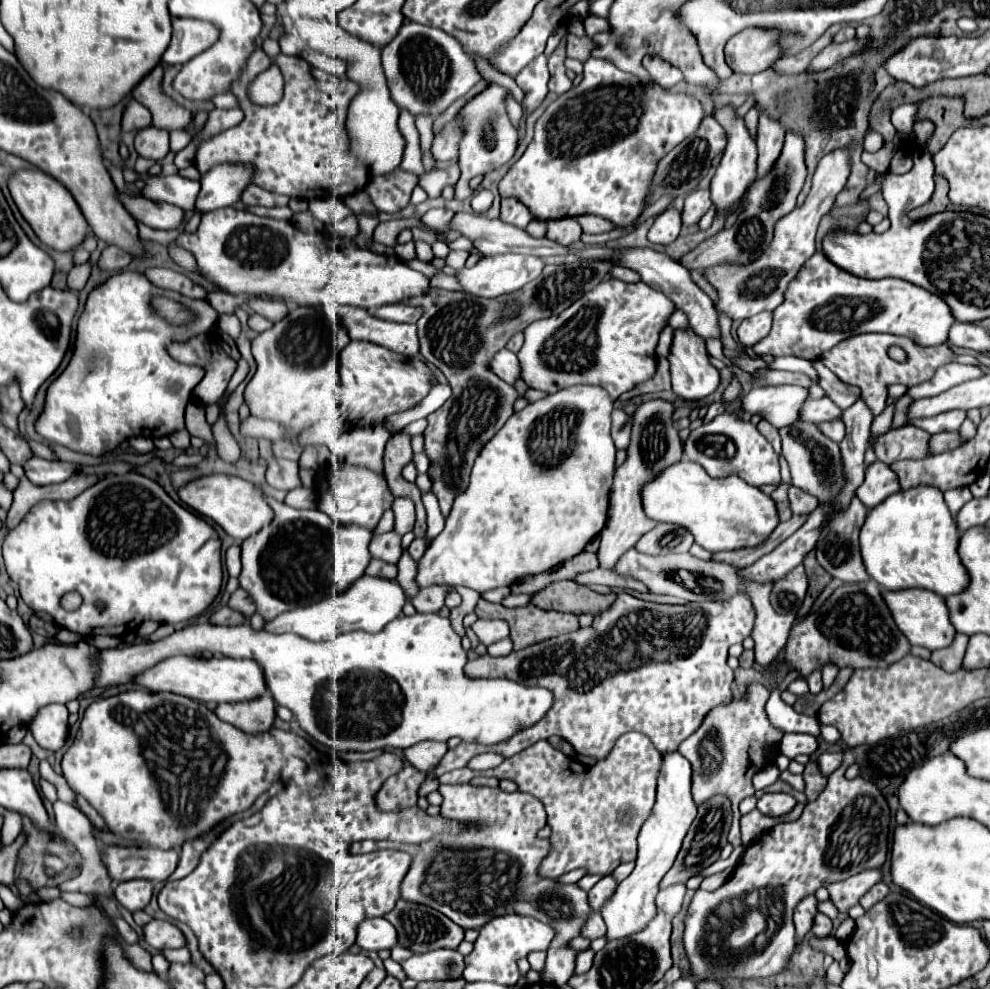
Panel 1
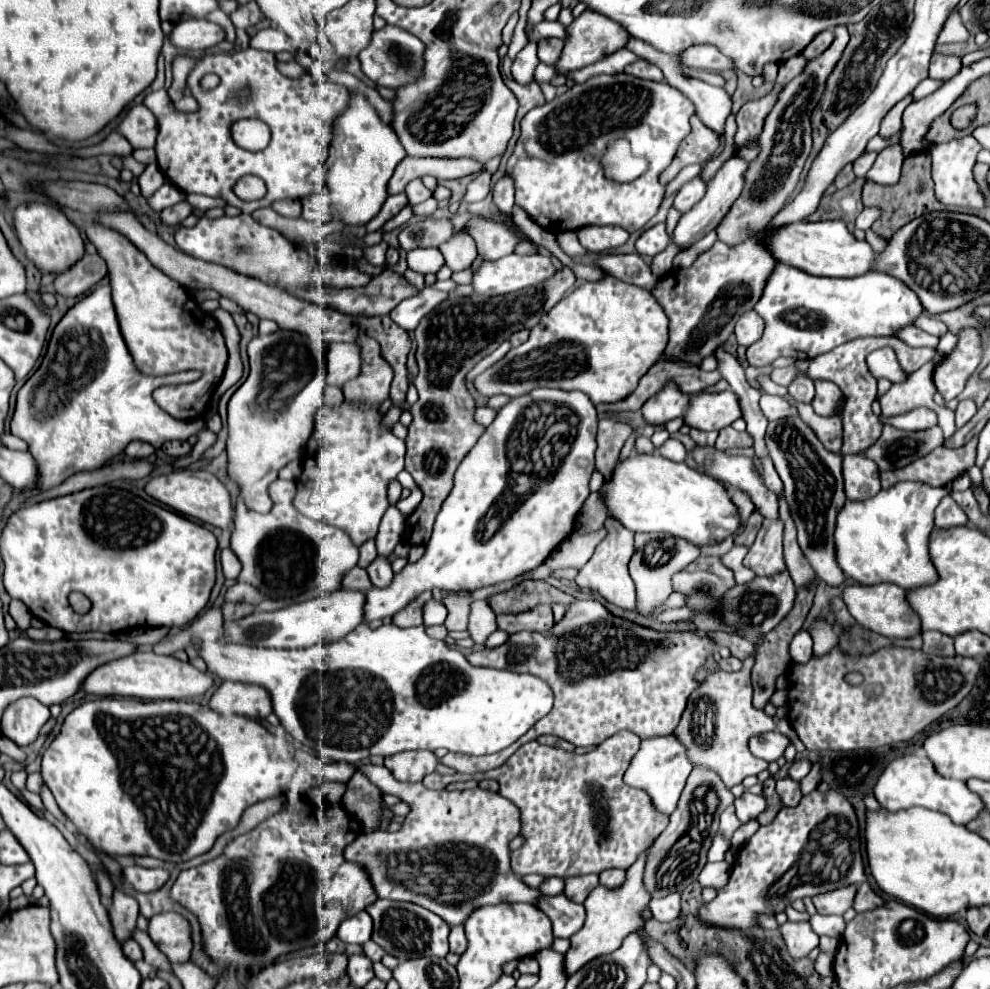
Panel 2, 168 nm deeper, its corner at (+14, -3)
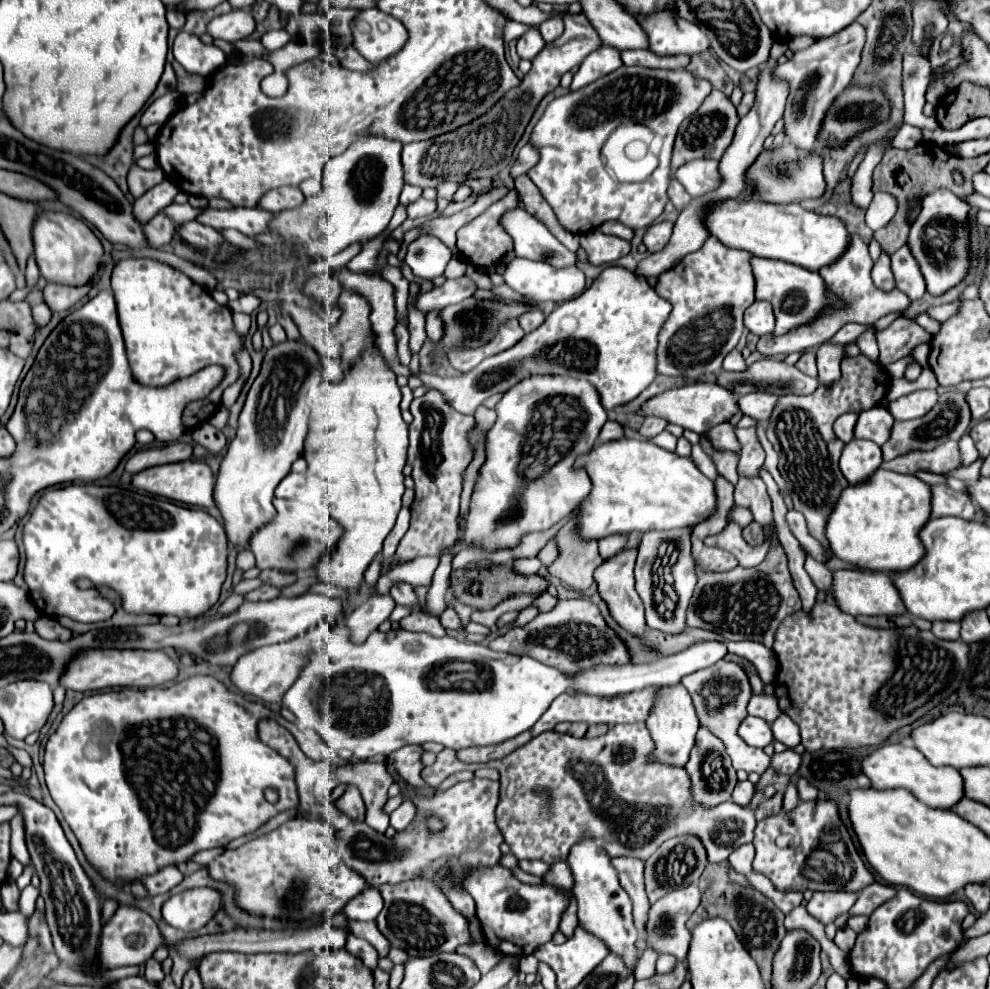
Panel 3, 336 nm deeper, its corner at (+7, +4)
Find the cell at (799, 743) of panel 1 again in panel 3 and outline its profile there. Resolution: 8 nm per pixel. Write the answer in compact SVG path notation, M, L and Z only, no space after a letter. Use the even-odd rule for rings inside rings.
M746 716L738 726L738 734L746 744L756 748L764 748L766 744L772 744L774 740L770 726L762 718L756 718L756 716Z

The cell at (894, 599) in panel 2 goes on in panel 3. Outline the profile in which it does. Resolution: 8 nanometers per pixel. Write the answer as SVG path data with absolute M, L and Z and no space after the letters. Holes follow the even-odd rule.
M836 570L832 572L832 588L826 592L834 598L836 606L852 616L896 616L906 614L904 602L896 592L892 578L886 572L868 572L868 570Z

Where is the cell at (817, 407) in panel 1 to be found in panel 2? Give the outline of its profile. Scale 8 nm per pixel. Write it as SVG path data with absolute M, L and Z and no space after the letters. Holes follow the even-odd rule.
M763 395L761 397L761 409L765 413L765 417L769 421L779 421L779 419L785 419L785 417L793 417L797 415L797 407L791 405L787 399L783 397L775 397L775 395Z

